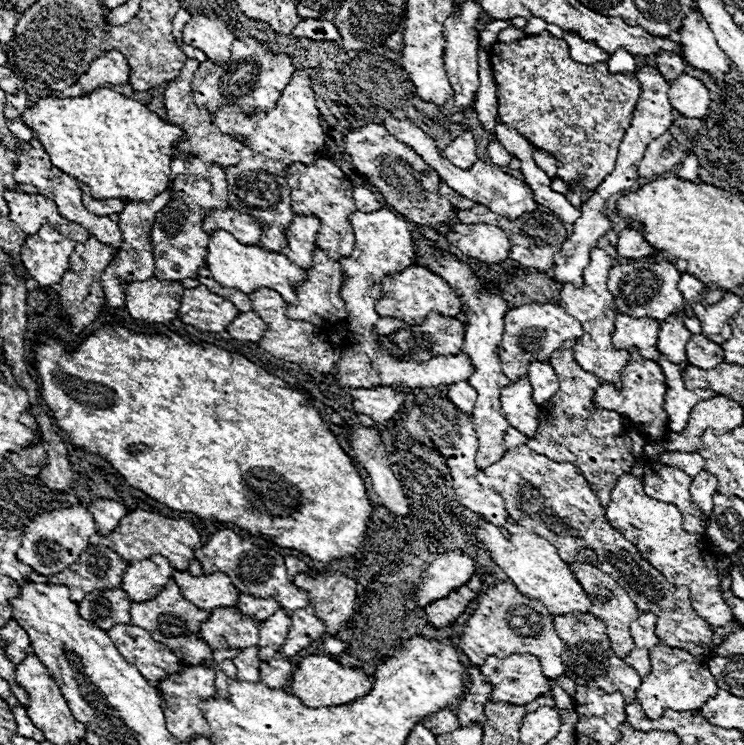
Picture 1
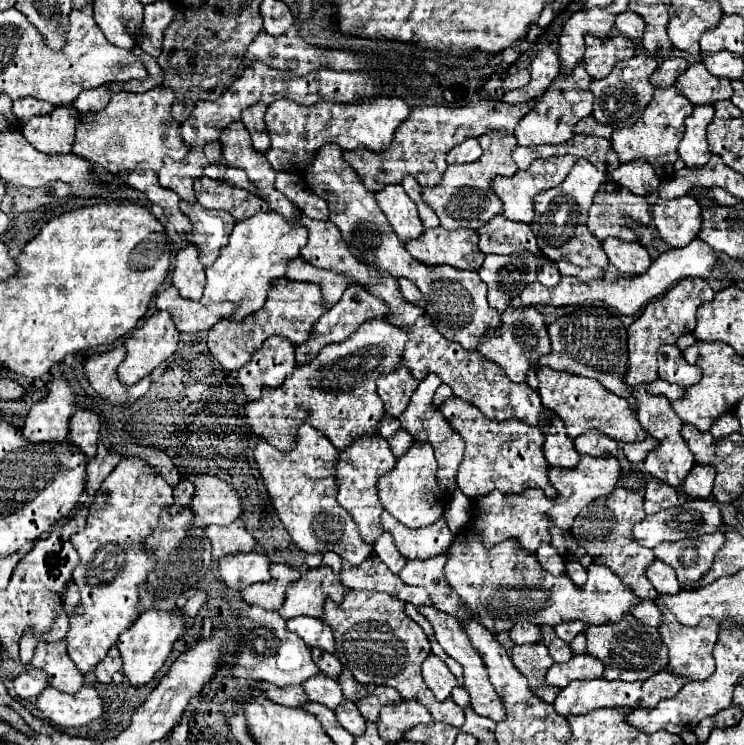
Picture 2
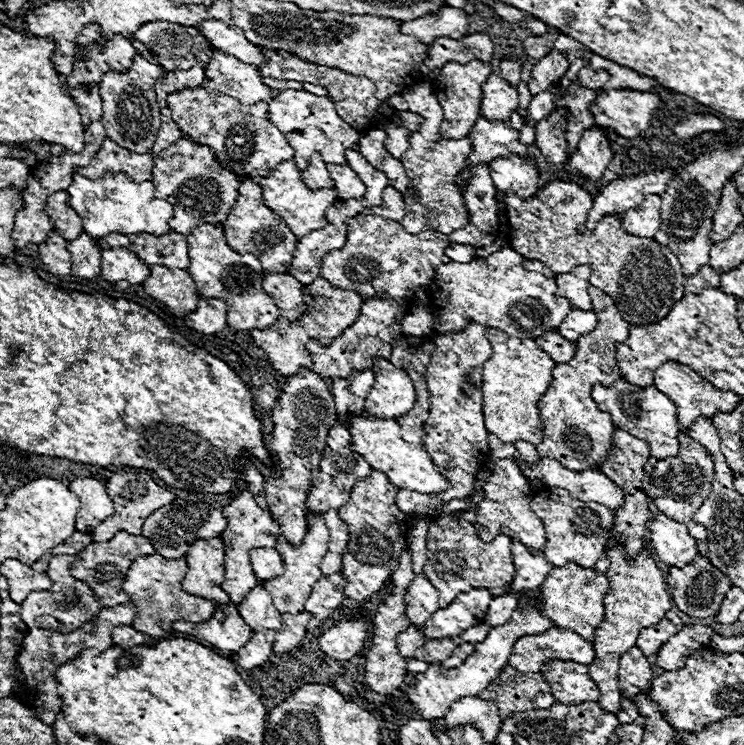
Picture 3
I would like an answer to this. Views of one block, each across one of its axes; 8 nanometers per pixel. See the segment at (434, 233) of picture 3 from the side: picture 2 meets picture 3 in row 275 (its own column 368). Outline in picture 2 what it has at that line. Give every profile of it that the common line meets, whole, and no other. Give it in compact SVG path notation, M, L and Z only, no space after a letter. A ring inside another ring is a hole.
M384 318L364 322L348 340L328 344L310 364L296 366L282 386L264 388L258 400L248 400L248 426L258 438L268 440L280 450L292 448L296 426L304 420L328 436L338 450L348 448L360 436L378 434L386 412L376 392L376 378L396 370L406 342L406 328L394 326Z

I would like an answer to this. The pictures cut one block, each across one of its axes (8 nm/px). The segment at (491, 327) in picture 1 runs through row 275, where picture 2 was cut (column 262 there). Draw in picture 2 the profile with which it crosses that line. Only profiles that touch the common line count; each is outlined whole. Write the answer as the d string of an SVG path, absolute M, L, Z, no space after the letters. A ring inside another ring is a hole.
M300 424L300 428L296 430L296 444L292 452L280 452L264 440L260 440L254 450L256 464L260 468L260 474L264 476L276 514L292 540L298 544L298 548L306 554L320 554L332 550L342 560L356 566L372 554L372 546L362 540L356 522L336 502L338 454L340 452L334 448L334 444L322 432L316 432L312 424Z

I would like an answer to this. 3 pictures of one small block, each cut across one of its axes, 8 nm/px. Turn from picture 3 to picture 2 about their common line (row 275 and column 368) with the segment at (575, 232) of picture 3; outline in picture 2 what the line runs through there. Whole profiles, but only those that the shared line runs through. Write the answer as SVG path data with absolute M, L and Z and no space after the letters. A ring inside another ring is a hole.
M348 588L344 592L342 604L328 600L322 620L336 630L336 656L340 658L344 668L348 668L358 682L376 684L376 688L366 698L356 702L368 722L376 722L380 716L380 708L388 704L400 704L404 696L404 700L416 700L424 704L434 720L444 720L452 726L464 724L462 708L452 698L438 702L432 696L430 688L424 684L420 666L430 654L430 642L424 630L406 614L406 604L392 596L376 596L370 592Z

